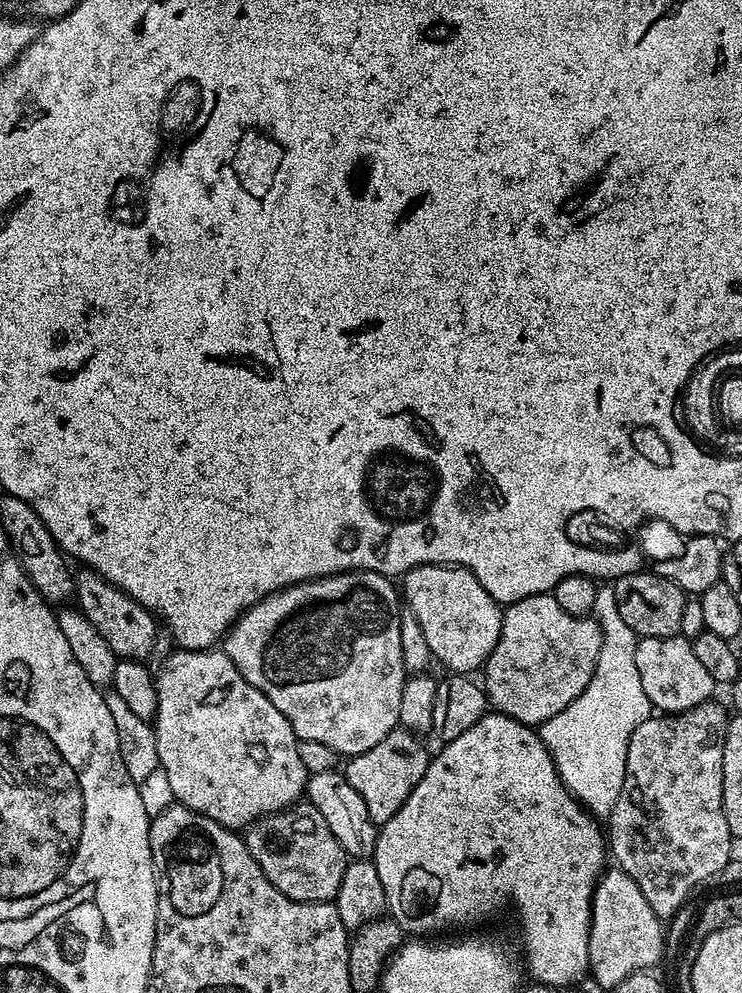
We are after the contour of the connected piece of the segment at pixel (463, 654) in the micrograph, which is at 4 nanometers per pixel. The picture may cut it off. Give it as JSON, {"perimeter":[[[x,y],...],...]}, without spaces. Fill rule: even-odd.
{"perimeter":[[[419,564],[404,573],[402,583],[403,603],[414,614],[414,618],[418,618],[418,626],[422,626],[422,631],[426,634],[426,643],[429,644],[433,657],[439,663],[441,660],[452,674],[472,674],[475,673],[475,668],[483,669],[499,640],[503,624],[502,608],[485,590],[482,582],[474,578],[472,571],[446,564]]]}

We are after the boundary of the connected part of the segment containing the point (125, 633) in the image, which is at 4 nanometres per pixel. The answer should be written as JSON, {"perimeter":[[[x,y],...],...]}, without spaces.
{"perimeter":[[[81,567],[75,573],[76,590],[74,593],[75,603],[90,622],[98,629],[98,634],[106,640],[113,654],[121,660],[147,661],[148,655],[154,647],[154,640],[158,635],[157,617],[153,616],[148,609],[140,605],[137,600],[130,598],[118,586],[114,586],[104,576],[99,576],[90,568]]]}

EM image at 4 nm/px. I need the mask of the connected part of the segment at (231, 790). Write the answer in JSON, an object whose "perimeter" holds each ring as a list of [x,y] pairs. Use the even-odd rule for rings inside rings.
{"perimeter":[[[187,650],[173,651],[172,655],[168,656],[165,664],[162,666],[160,673],[155,676],[156,690],[157,690],[157,712],[154,719],[154,729],[157,740],[158,758],[160,759],[160,767],[166,770],[166,778],[170,778],[170,790],[174,790],[176,800],[184,804],[187,808],[192,808],[196,812],[200,812],[206,818],[210,818],[214,822],[218,822],[223,828],[230,828],[233,830],[243,830],[252,823],[253,820],[259,820],[261,816],[270,816],[274,812],[283,812],[285,808],[292,807],[305,795],[308,787],[309,772],[302,766],[302,758],[298,758],[298,741],[294,730],[290,726],[290,722],[286,722],[284,715],[278,710],[278,706],[274,706],[274,702],[270,702],[270,698],[266,698],[266,694],[262,690],[258,690],[250,682],[246,682],[246,678],[242,678],[242,674],[234,666],[234,662],[222,650],[205,650],[203,652],[190,652]]]}

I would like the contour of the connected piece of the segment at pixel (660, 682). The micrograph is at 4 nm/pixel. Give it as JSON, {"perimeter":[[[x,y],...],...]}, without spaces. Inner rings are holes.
{"perimeter":[[[679,634],[666,638],[639,637],[636,641],[635,665],[641,679],[642,690],[653,709],[665,715],[676,715],[707,703],[716,691],[712,676],[695,657],[691,641]]]}

